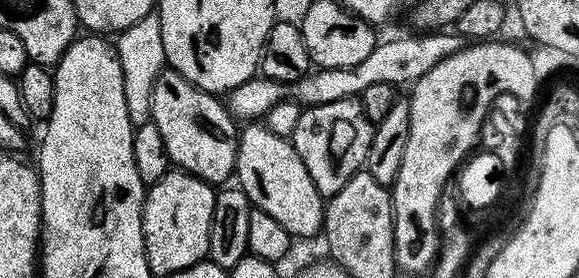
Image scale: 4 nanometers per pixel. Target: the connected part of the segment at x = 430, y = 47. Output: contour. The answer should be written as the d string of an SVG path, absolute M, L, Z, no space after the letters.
M432 31L418 36L422 37L404 37L402 39L392 39L386 42L383 40L376 45L374 51L372 51L362 63L358 63L352 68L319 68L309 73L302 80L291 82L270 80L263 75L257 75L247 80L246 83L240 84L238 87L229 90L226 97L226 108L235 120L256 121L267 116L268 112L272 110L278 102L282 101L296 101L300 103L301 106L311 107L313 105L321 105L322 103L337 102L338 99L361 96L364 90L374 84L386 83L395 87L400 87L402 83L408 85L420 80L422 75L428 74L437 63L442 61L442 59L448 58L452 54L456 54L458 51L467 48L468 45L467 38L455 31Z

